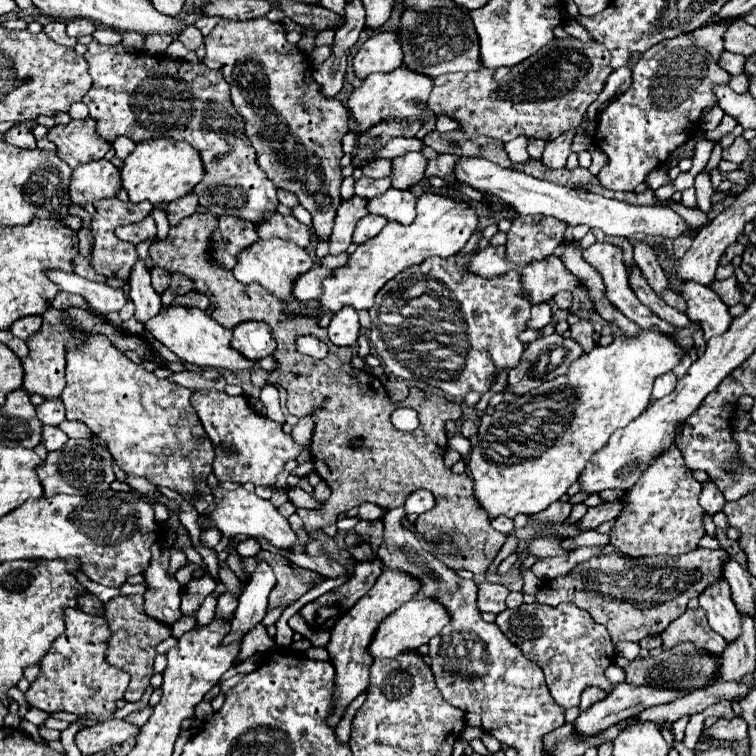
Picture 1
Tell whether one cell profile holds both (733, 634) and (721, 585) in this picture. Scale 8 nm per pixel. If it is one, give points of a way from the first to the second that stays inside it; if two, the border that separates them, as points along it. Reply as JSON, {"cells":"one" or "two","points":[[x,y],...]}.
{"cells":"one","points":[[730,609]]}

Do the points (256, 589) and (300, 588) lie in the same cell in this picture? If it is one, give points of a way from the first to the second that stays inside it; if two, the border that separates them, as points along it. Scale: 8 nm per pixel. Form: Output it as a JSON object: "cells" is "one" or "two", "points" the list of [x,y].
{"cells":"two","points":[[250,575],[255,571],[255,568],[258,568],[259,562],[262,561],[267,562],[273,569],[276,576],[276,586],[270,593],[268,609]]}

